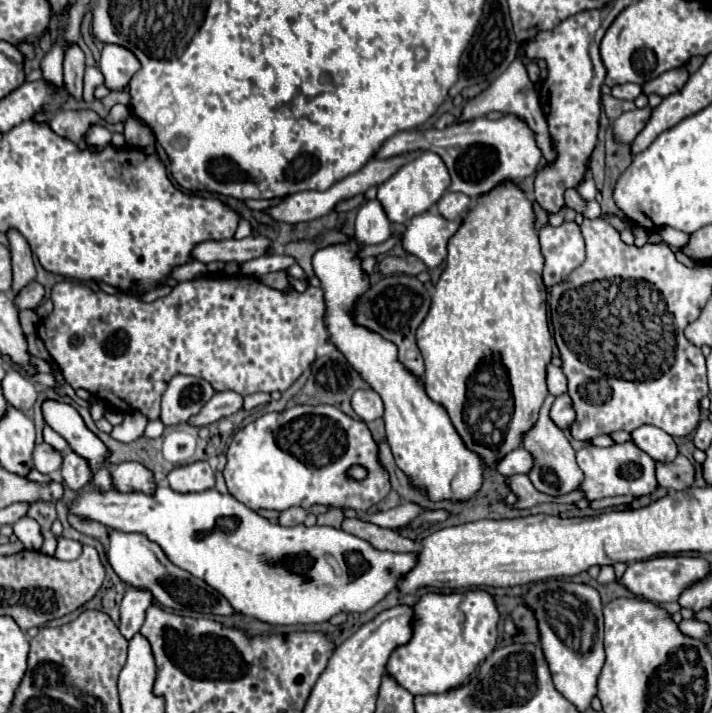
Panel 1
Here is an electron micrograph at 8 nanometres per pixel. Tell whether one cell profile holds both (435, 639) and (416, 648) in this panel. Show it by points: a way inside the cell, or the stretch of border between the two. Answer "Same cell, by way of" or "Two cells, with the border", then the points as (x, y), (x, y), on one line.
Same cell, by way of (421, 635)

